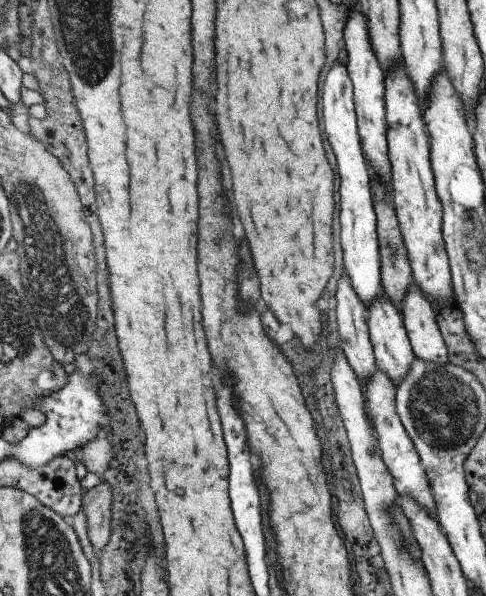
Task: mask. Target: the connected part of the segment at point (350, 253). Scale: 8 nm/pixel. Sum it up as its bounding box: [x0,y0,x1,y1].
[321,61,383,308]

